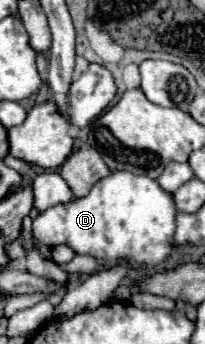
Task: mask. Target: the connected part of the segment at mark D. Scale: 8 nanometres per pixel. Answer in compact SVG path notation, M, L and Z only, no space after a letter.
M113 172L107 178L101 178L87 196L75 198L67 204L55 204L41 212L31 226L31 238L33 246L59 246L67 244L73 248L75 254L87 254L103 262L119 262L127 260L131 264L141 264L141 266L157 266L163 260L167 260L175 248L173 234L175 234L175 216L177 216L177 206L173 200L173 194L167 194L157 180L147 178L147 176L137 176L137 174L127 174L127 172Z

